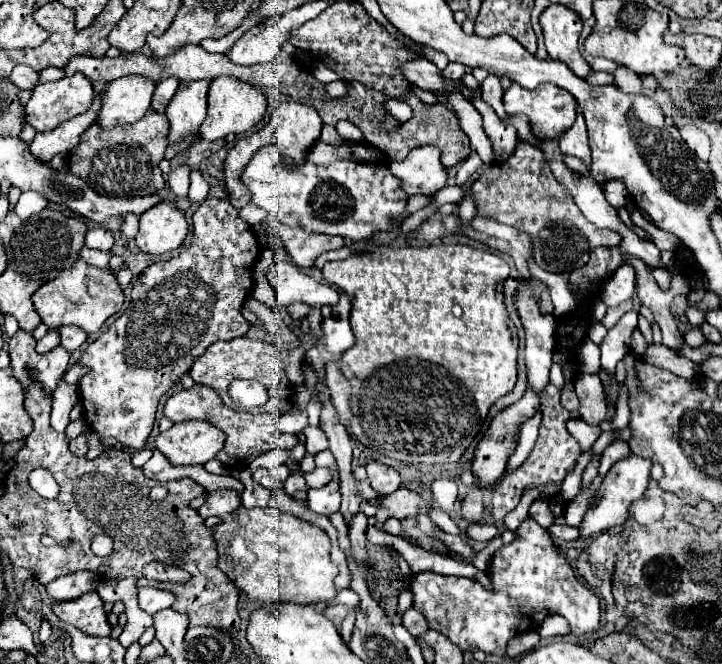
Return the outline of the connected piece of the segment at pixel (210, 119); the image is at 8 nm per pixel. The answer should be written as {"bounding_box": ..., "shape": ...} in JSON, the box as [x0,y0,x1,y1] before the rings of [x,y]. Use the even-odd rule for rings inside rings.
{"bounding_box":[200,77,266,141],"shape":[[[216,77],[212,79],[208,89],[208,115],[200,125],[200,137],[214,141],[226,137],[228,133],[240,135],[250,127],[254,127],[264,117],[264,111],[266,111],[266,97],[256,87],[246,85],[232,77]]]}

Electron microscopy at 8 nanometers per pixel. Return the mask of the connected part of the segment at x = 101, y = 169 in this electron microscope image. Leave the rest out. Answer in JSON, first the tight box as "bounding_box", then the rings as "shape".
{"bounding_box":[68,107,170,197],"shape":[[[152,107],[142,119],[132,125],[118,125],[114,129],[100,129],[90,125],[80,143],[68,153],[70,171],[78,173],[96,193],[108,197],[144,197],[158,193],[166,181],[158,163],[164,159],[168,147],[170,123],[166,115],[156,113]]]}

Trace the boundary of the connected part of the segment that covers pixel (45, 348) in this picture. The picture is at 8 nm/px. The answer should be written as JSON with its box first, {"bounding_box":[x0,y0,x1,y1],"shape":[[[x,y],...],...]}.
{"bounding_box":[38,329,60,353],"shape":[[[48,329],[48,333],[38,341],[38,353],[48,353],[48,351],[52,351],[52,349],[58,347],[58,345],[60,345],[60,335],[58,335],[58,331]]]}

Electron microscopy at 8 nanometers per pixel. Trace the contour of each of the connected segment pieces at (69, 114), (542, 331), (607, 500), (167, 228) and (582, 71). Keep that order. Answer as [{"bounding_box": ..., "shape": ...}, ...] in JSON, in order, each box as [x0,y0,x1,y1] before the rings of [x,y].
[{"bounding_box":[26,73,94,131],"shape":[[[74,73],[72,77],[62,77],[52,83],[38,85],[32,91],[32,99],[26,105],[26,119],[36,131],[50,131],[50,129],[58,127],[60,123],[64,123],[80,113],[86,113],[92,105],[92,99],[94,99],[92,83],[84,75]]]},{"bounding_box":[514,281,556,395],"shape":[[[522,281],[522,287],[518,289],[518,295],[514,297],[514,307],[518,311],[518,317],[522,321],[522,327],[526,331],[526,369],[528,369],[528,385],[534,389],[536,395],[540,395],[546,385],[550,383],[548,381],[548,373],[550,373],[550,367],[552,367],[552,355],[554,355],[554,349],[556,349],[556,331],[554,331],[554,317],[552,315],[546,315],[540,311],[540,305],[538,305],[538,299],[536,295],[532,293],[532,289],[528,287],[526,281]]]},{"bounding_box":[580,455,652,537],"shape":[[[628,455],[612,465],[612,469],[608,471],[608,475],[604,477],[604,481],[600,485],[596,507],[590,507],[580,523],[582,537],[588,537],[592,533],[598,533],[598,531],[604,531],[604,529],[610,529],[616,525],[622,525],[628,519],[630,503],[640,499],[648,487],[650,467],[652,467],[652,461],[646,457],[640,457],[640,455]]]},{"bounding_box":[136,201,188,253],"shape":[[[160,201],[152,209],[140,215],[140,231],[136,235],[136,245],[144,253],[168,253],[178,249],[188,233],[184,211],[176,207],[174,201]]]},{"bounding_box":[540,5,590,77],"shape":[[[550,5],[542,15],[540,15],[540,25],[544,31],[544,41],[548,55],[556,61],[566,63],[576,71],[580,77],[590,75],[590,67],[586,59],[578,51],[578,37],[582,33],[580,19],[568,11],[568,7],[560,5]]]}]

